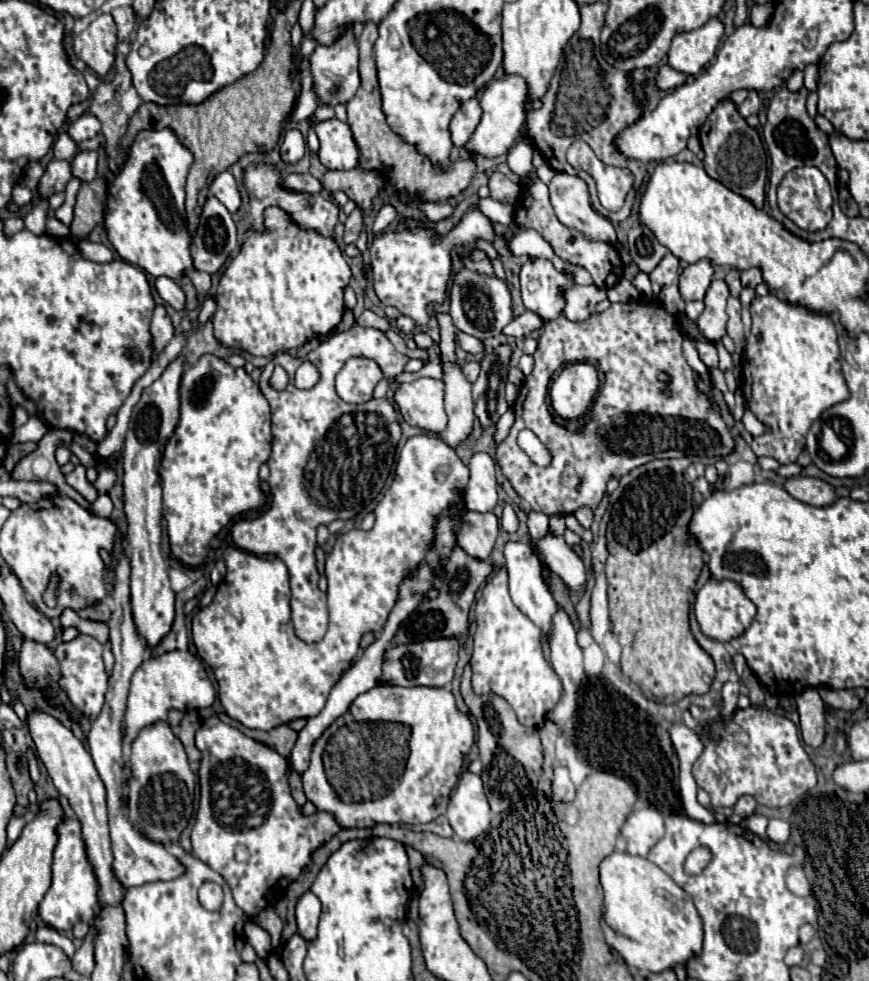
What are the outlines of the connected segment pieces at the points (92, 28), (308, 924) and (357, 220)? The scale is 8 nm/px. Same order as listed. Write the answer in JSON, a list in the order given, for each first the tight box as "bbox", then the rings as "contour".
[{"bbox":[74,15,116,77],"contour":[[[100,15],[80,35],[74,35],[74,53],[98,77],[106,77],[116,53],[116,25],[112,15]]]},{"bbox":[296,891,320,941],"contour":[[[306,891],[296,905],[298,935],[302,935],[306,941],[314,941],[318,931],[318,919],[320,919],[320,899],[312,891]]]},{"bbox":[344,207,364,241],"contour":[[[356,207],[350,215],[348,215],[348,221],[344,225],[344,241],[356,241],[362,227],[364,227],[364,215],[362,215],[362,207]]]}]

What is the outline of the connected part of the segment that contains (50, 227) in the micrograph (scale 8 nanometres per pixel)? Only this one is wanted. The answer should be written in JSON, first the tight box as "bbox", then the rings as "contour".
{"bbox":[46,216,70,238],"contour":[[[50,216],[46,223],[46,233],[57,238],[64,238],[70,235],[70,228],[58,221],[54,216]]]}

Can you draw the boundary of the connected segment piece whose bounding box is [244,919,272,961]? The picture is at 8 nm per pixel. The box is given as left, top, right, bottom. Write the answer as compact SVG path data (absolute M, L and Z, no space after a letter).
M250 919L244 923L244 935L246 935L246 941L254 947L256 955L266 961L268 955L270 955L270 951L272 951L270 935L268 935L260 925L256 925L256 923L250 921Z

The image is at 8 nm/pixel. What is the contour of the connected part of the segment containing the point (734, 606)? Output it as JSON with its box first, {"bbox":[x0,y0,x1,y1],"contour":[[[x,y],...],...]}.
{"bbox":[694,579,756,643],"contour":[[[710,579],[696,595],[694,615],[696,615],[696,621],[706,637],[720,641],[720,643],[726,643],[726,641],[740,637],[750,627],[750,623],[756,615],[756,605],[742,593],[738,583]]]}

